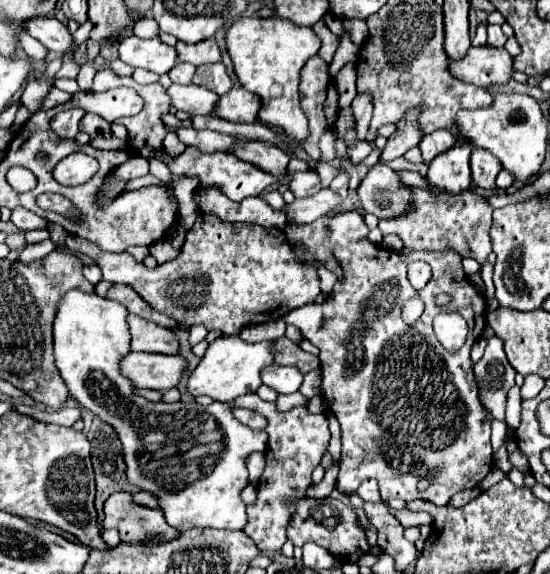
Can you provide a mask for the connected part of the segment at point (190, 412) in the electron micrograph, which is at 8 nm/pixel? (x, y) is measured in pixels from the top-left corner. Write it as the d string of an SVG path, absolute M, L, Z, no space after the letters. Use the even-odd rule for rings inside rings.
M68 291L60 303L54 319L54 359L70 395L100 421L114 427L122 441L122 453L126 459L128 483L140 491L148 491L158 499L158 507L166 517L166 523L178 531L192 527L214 529L242 529L246 525L246 503L240 493L248 485L246 459L254 451L264 451L268 443L266 431L254 431L240 423L232 415L230 403L212 403L208 407L190 403L154 403L134 393L134 385L120 373L120 359L130 353L130 331L126 321L126 307L118 301L110 301L98 295L82 291ZM186 421L202 421L200 433L186 433Z

